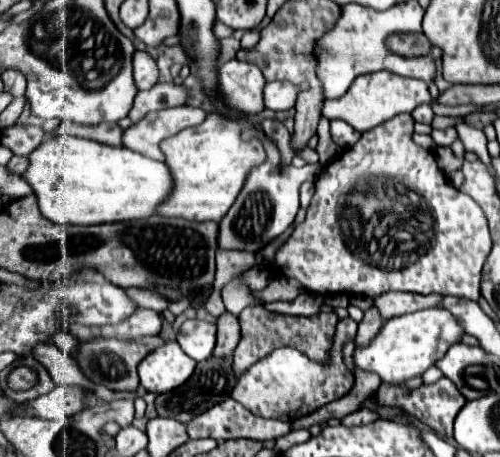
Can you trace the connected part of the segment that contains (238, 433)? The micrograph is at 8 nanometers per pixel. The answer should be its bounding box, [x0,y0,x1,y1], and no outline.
[187,399,291,441]

